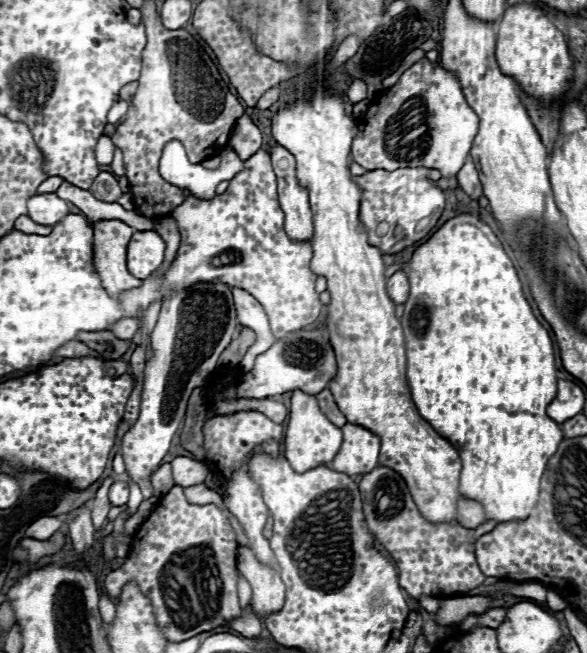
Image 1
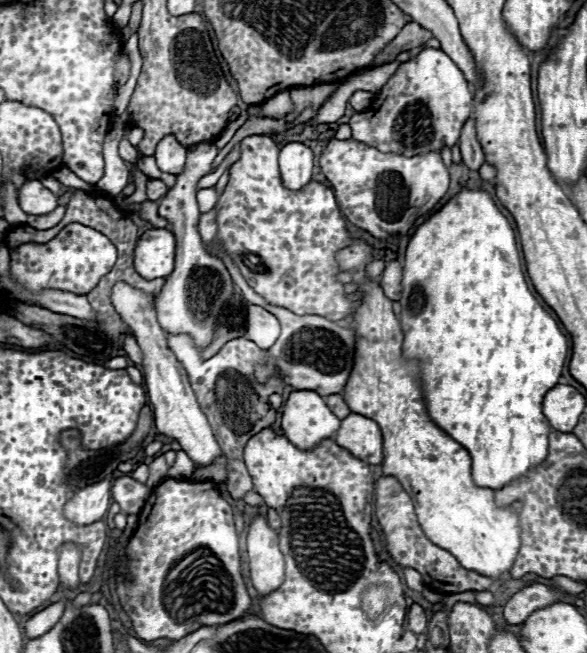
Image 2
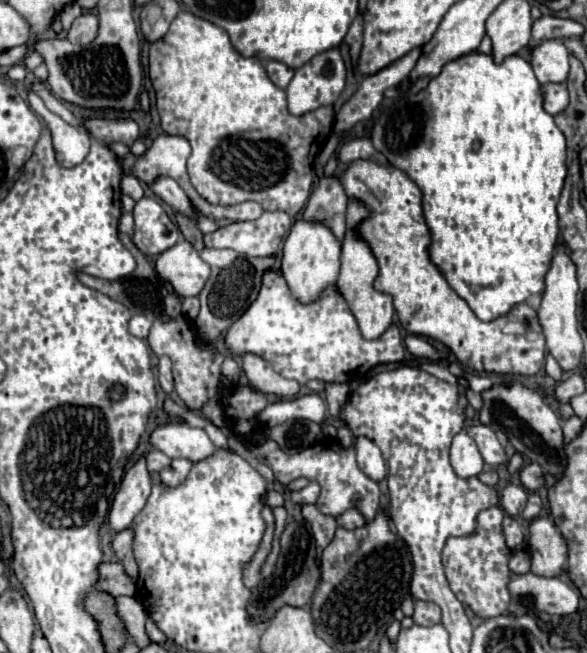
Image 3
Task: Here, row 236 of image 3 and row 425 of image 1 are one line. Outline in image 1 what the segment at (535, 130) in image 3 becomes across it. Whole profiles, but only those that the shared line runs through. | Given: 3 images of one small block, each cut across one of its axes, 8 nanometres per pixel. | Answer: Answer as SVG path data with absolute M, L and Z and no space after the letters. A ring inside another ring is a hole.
M460 214L456 218L450 218L448 222L442 224L442 228L428 242L418 246L408 262L408 280L410 280L410 296L404 304L406 306L404 316L400 320L402 320L402 328L404 328L404 336L406 336L406 378L410 384L412 400L414 400L416 408L420 408L420 416L426 422L430 422L432 428L440 436L444 436L458 448L460 460L462 460L462 474L460 474L462 496L482 502L488 520L508 522L508 520L526 518L538 502L540 478L544 474L546 462L550 460L550 456L556 452L560 440L564 438L560 426L552 418L546 416L546 406L552 402L552 398L556 396L556 390L558 390L552 338L550 338L548 330L532 314L532 308L522 294L522 284L518 272L516 272L512 260L508 258L508 254L504 252L502 242L496 238L492 228L474 214Z

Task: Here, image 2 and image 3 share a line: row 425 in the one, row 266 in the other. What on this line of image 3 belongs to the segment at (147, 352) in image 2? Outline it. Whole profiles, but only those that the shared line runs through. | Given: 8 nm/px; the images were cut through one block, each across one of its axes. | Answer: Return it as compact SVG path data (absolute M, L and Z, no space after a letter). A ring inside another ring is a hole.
M182 240L156 258L156 272L162 280L170 282L180 296L198 296L210 276L210 266L190 242Z

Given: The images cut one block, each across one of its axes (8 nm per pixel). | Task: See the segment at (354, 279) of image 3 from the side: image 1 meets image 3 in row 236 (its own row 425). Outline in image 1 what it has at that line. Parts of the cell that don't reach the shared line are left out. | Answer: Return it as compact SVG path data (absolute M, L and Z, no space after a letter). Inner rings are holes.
M350 422L342 426L342 432L344 432L342 446L330 466L350 476L372 472L378 466L380 438L372 434L368 428Z

